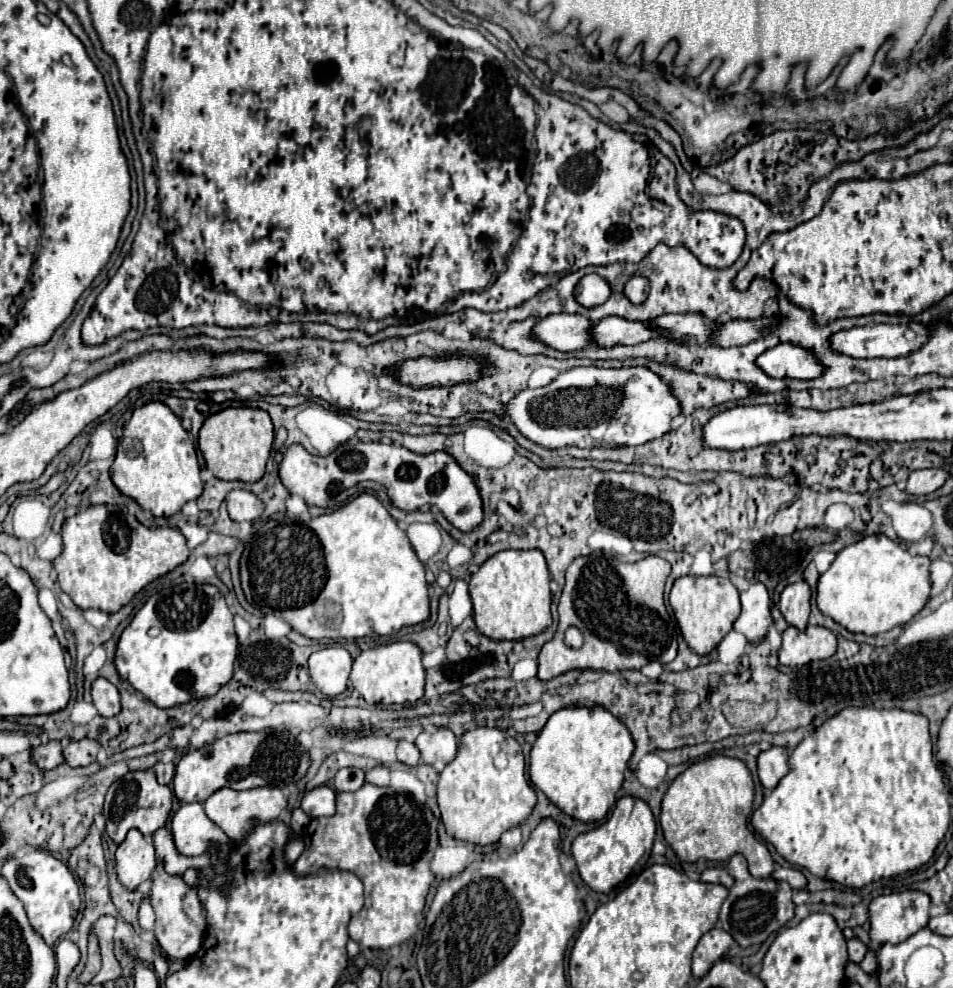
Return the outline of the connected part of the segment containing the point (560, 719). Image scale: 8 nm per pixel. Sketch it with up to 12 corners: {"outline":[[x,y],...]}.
{"outline":[[604,708],[550,716],[530,780],[564,814],[600,822],[634,740]]}

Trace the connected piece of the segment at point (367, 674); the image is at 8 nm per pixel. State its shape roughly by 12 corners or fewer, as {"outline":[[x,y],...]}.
{"outline":[[420,648],[360,652],[350,682],[368,704],[424,696]]}

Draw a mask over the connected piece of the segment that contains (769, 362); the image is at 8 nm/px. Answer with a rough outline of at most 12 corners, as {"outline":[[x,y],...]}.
{"outline":[[794,344],[756,358],[770,378],[810,380],[822,366]]}

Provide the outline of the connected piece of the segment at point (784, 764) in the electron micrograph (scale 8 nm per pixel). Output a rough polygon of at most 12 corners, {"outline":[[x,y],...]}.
{"outline":[[772,746],[758,756],[758,776],[774,790],[788,774],[788,748]]}

